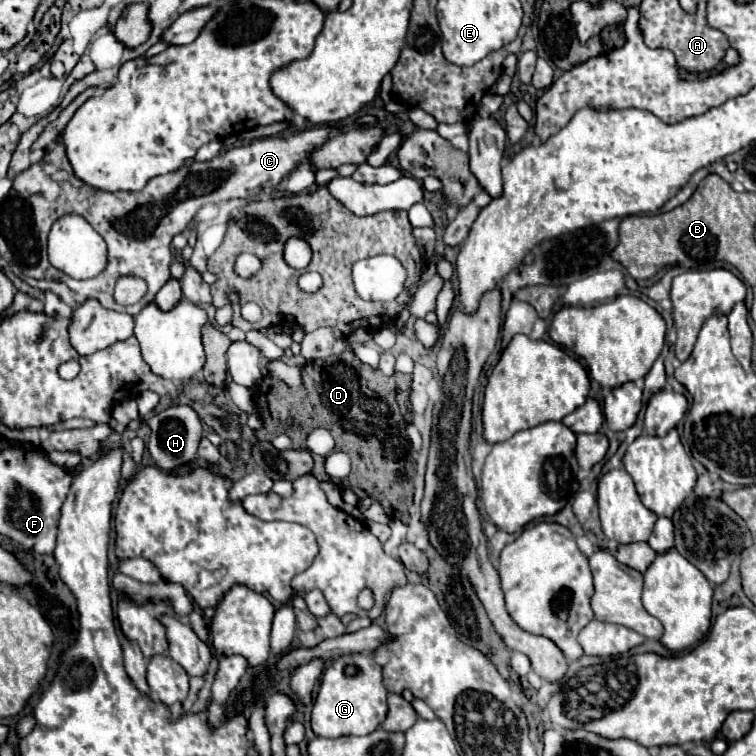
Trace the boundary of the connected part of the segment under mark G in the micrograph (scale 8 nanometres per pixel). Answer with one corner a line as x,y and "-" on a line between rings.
350,654
334,658
322,674
320,692
312,708
312,730
318,736
364,736
374,732
386,718
388,704
386,704
388,690
382,682
382,666
368,654

